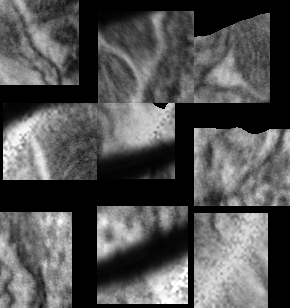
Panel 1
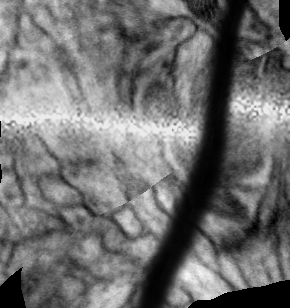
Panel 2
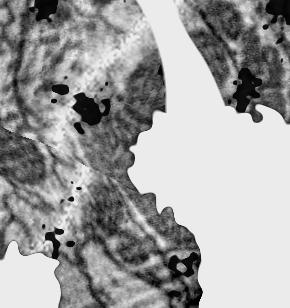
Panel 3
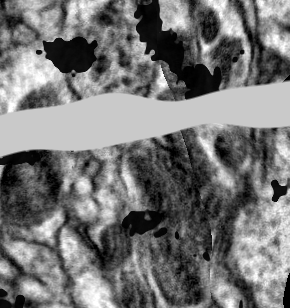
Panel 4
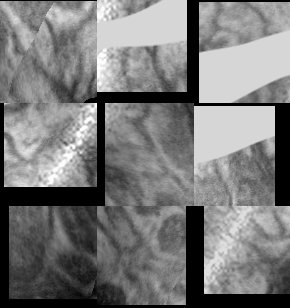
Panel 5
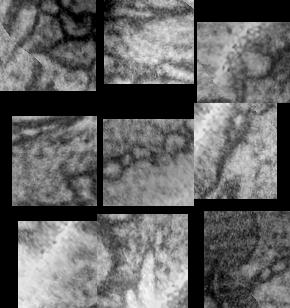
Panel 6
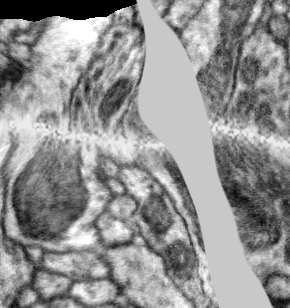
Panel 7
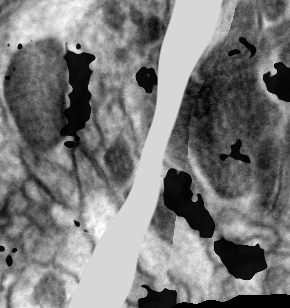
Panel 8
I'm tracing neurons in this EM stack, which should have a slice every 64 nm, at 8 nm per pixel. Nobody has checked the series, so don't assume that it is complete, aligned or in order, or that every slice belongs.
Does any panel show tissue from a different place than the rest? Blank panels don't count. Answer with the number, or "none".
6

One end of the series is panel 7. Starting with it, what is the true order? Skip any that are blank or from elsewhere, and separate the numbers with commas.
7, 8, 4, 3, 1, 2, 5

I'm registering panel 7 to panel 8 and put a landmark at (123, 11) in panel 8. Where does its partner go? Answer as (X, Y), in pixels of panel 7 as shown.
(96, 84)

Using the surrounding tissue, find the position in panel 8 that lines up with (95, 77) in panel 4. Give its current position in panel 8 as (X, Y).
(109, 34)

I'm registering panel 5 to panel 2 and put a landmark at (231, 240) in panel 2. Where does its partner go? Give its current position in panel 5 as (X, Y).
(68, 31)

